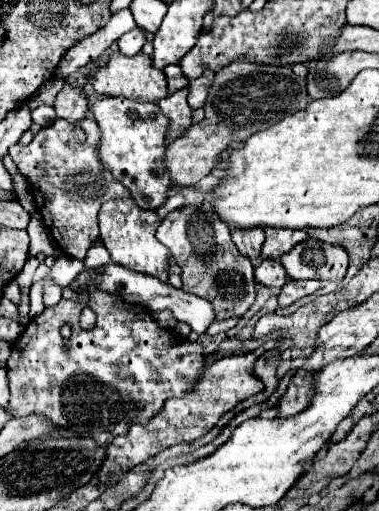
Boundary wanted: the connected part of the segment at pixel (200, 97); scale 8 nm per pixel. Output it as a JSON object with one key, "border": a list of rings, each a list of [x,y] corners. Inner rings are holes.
{"border":[[[206,69],[202,73],[202,77],[190,81],[190,95],[188,95],[188,105],[192,109],[198,109],[204,105],[206,97],[208,97],[208,89],[212,85],[212,77],[214,77],[214,71],[212,69]]]}

